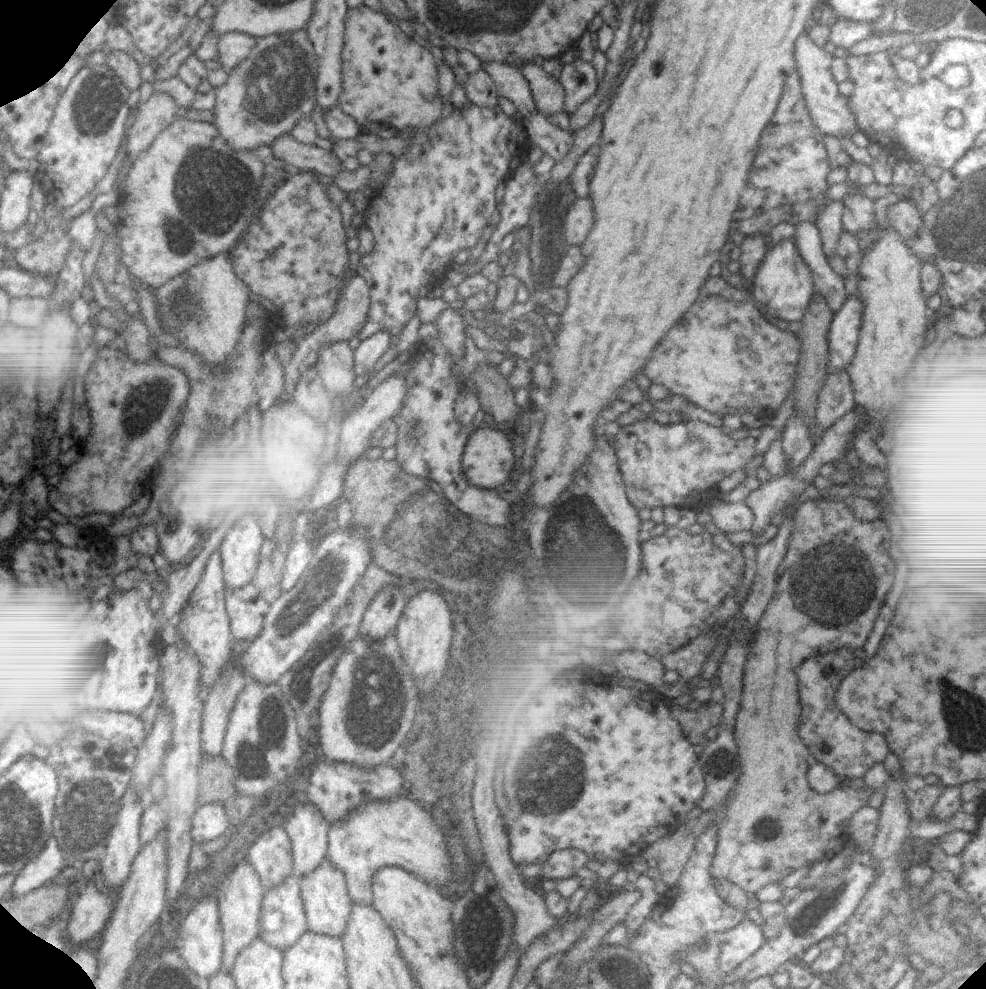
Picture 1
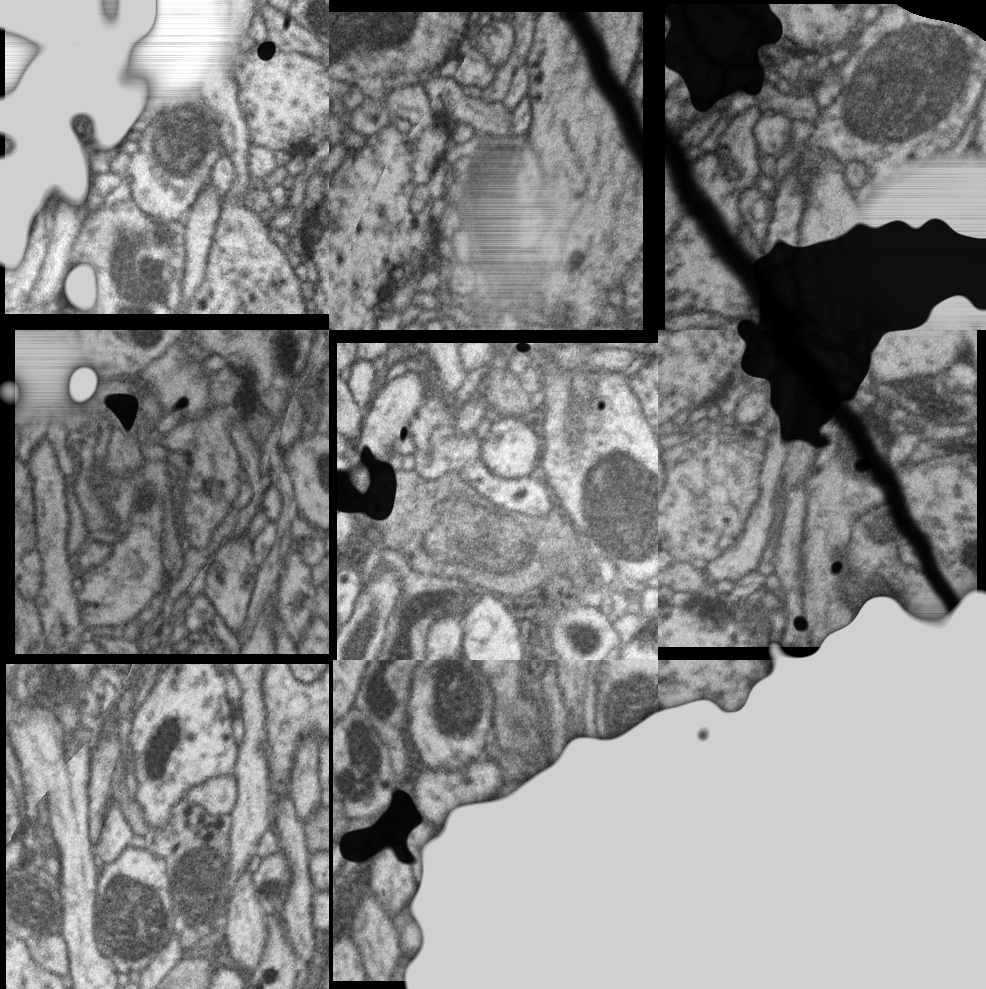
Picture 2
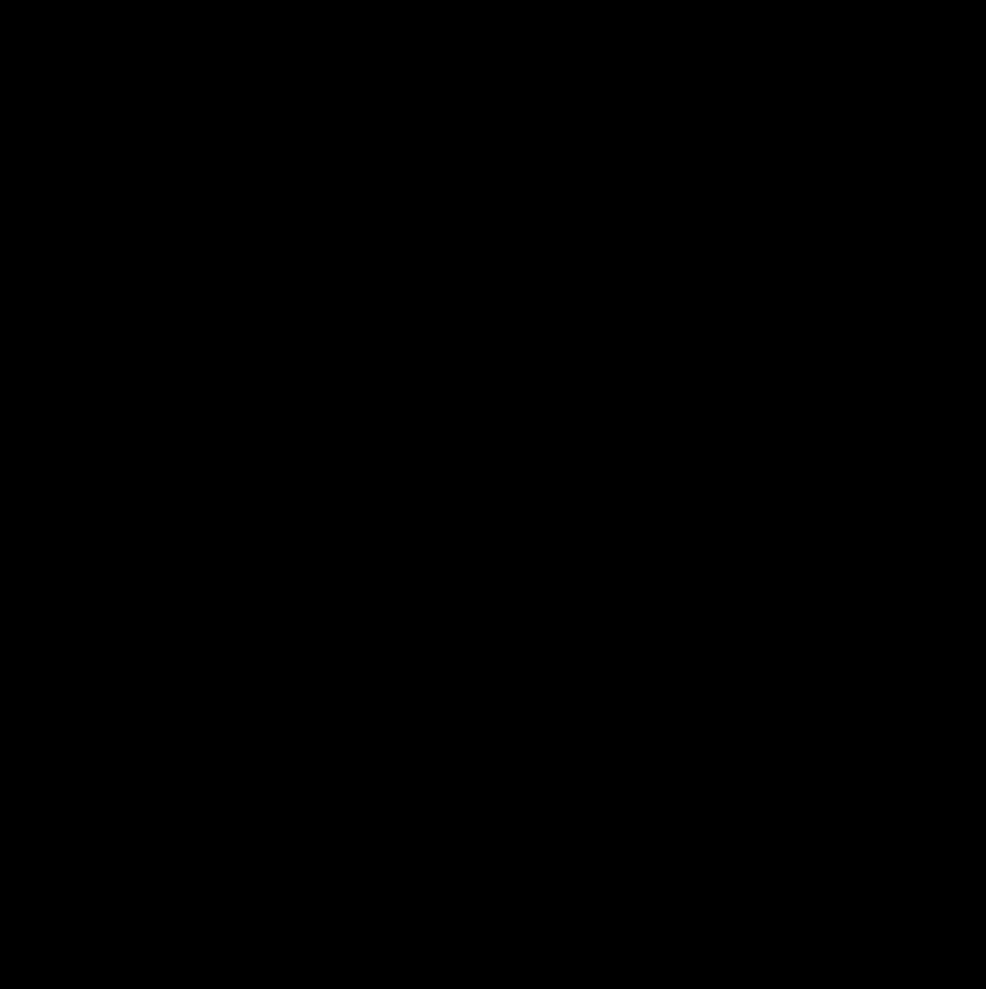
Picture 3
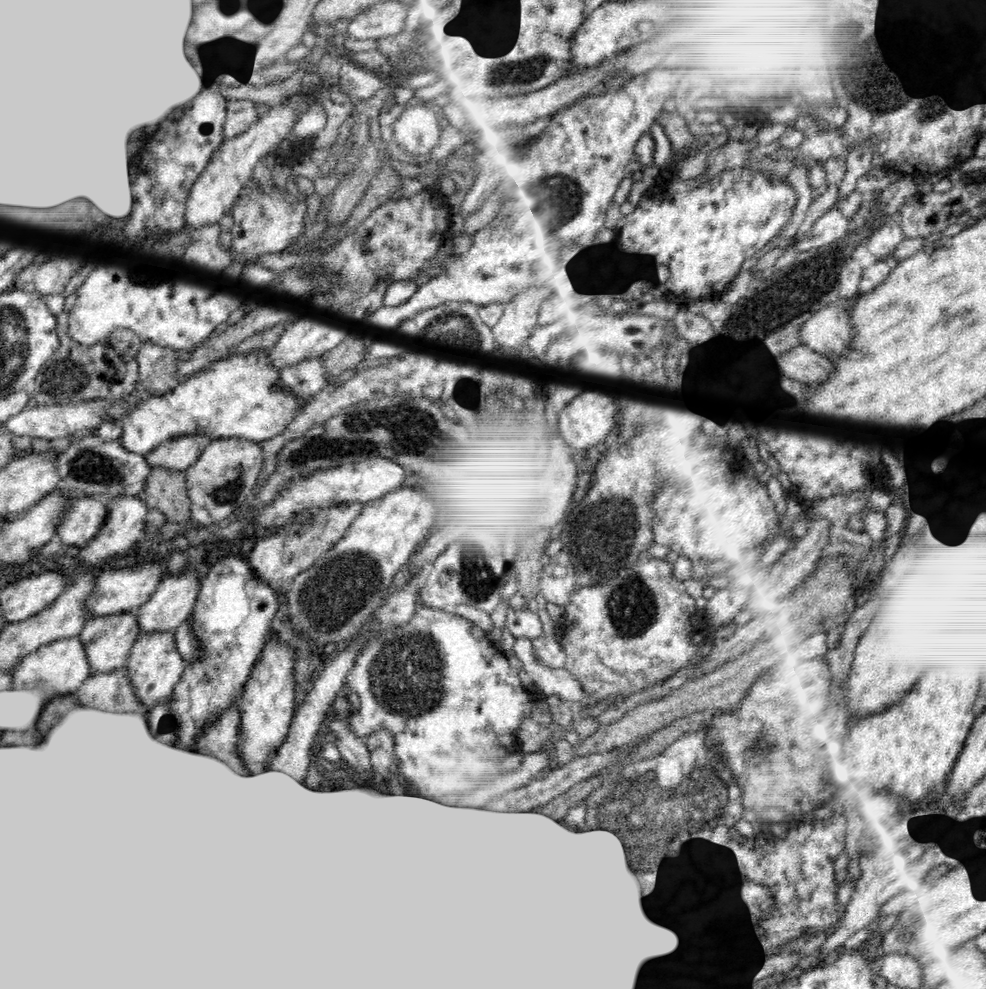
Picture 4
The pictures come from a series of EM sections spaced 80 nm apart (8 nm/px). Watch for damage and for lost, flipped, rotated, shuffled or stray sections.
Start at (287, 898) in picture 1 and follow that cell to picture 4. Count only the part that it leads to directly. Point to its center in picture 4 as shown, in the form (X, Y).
(108, 640)

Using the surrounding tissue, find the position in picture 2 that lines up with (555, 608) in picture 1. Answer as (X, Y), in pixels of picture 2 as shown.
(613, 571)

